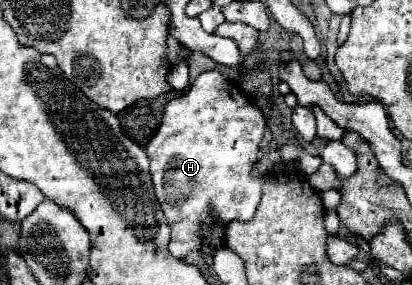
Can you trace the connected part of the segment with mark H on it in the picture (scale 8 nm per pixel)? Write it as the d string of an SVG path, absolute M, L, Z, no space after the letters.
M218 70L202 72L186 94L166 104L162 124L144 150L150 158L150 174L156 188L156 198L172 230L168 244L172 256L186 258L188 254L198 252L202 248L198 230L202 226L216 226L218 222L212 218L216 214L222 220L242 220L242 222L254 216L262 196L262 180L254 174L254 166L260 160L258 150L264 130L266 120L252 102L252 98L242 94L240 88L230 80L226 80Z

